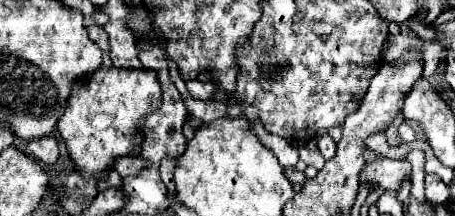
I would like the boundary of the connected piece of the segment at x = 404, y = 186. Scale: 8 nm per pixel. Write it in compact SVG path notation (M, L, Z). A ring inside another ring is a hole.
M383 158L363 168L361 182L377 184L383 190L393 190L399 200L405 200L411 190L411 164L407 160Z

